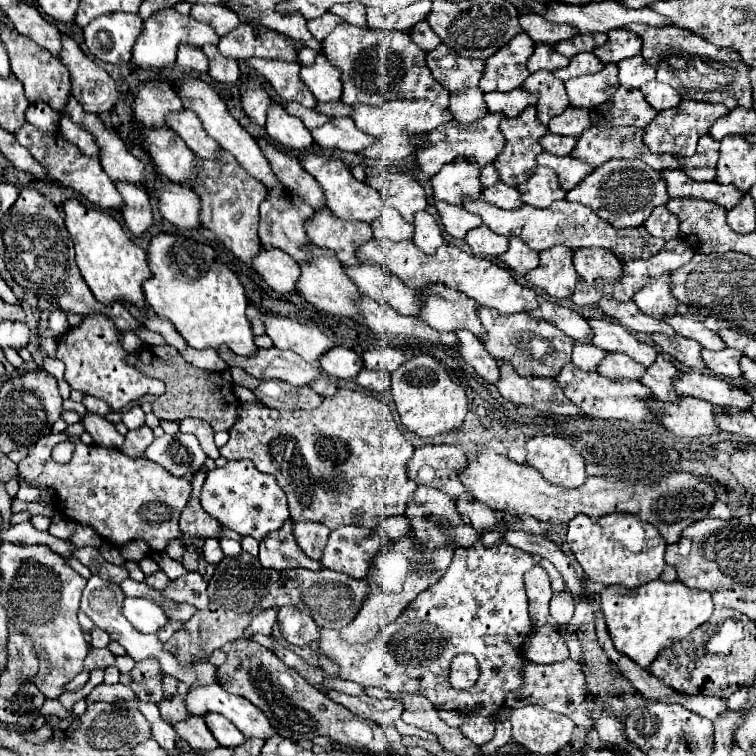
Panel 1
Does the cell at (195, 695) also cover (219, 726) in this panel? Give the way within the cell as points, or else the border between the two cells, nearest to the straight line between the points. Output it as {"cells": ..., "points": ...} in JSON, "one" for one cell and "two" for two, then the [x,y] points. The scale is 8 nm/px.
{"cells":"two","points":[[203,717],[210,712],[221,714],[230,720],[242,734],[245,734],[247,739]]}

